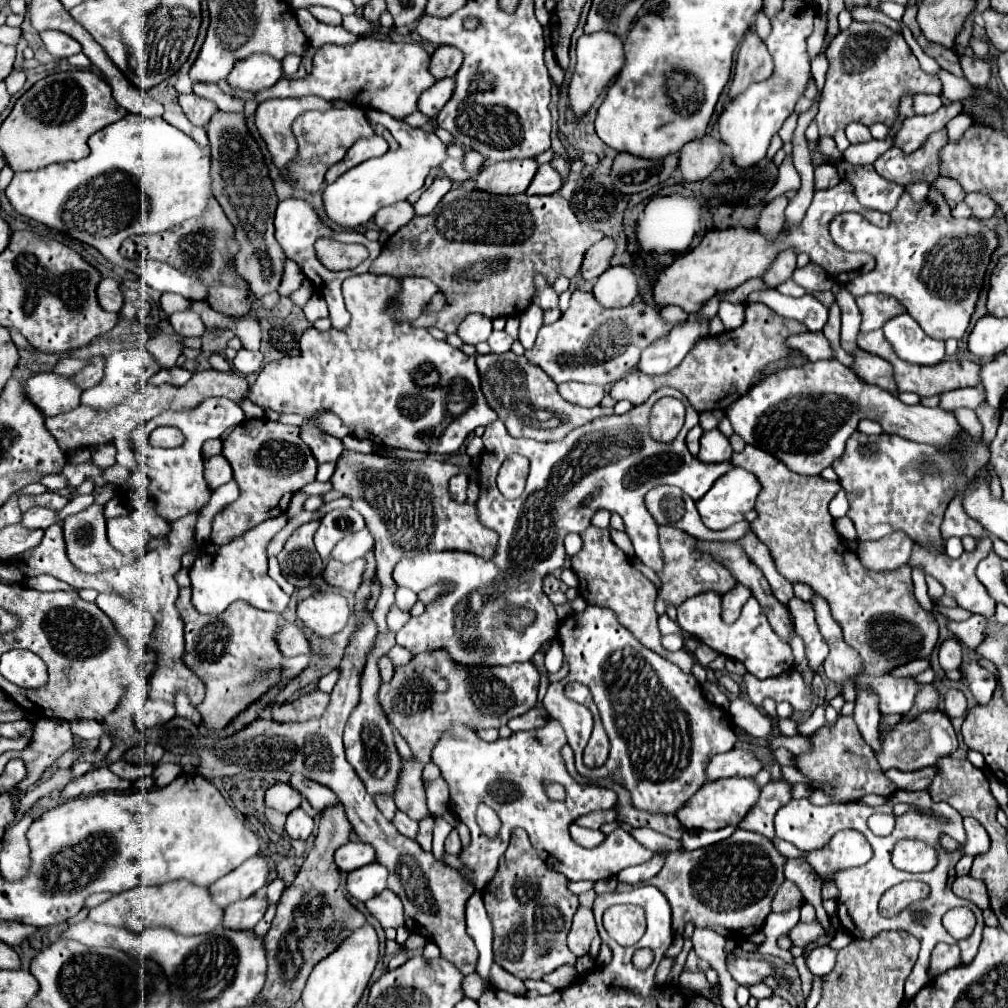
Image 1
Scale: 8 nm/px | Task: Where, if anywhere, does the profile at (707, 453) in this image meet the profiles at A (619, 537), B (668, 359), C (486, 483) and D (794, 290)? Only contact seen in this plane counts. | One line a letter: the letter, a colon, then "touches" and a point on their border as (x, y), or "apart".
A: apart
B: apart
C: touches (713, 462)
D: apart

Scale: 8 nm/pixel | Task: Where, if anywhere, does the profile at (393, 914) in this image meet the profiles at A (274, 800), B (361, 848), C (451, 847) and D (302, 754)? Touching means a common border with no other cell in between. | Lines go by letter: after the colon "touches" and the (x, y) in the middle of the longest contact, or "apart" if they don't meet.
A: apart
B: apart
C: apart
D: touches (401, 901)

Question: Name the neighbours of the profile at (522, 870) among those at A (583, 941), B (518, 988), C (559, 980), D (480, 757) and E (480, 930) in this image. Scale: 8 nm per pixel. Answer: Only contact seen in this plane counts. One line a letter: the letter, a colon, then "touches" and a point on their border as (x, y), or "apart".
A: touches (568, 933)
B: touches (508, 971)
C: touches (556, 969)
D: touches (533, 849)
E: touches (491, 923)

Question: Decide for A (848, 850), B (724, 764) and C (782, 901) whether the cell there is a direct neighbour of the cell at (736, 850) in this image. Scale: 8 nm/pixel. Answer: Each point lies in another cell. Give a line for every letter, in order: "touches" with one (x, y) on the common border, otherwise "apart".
A: touches (779, 850)
B: apart
C: touches (775, 894)

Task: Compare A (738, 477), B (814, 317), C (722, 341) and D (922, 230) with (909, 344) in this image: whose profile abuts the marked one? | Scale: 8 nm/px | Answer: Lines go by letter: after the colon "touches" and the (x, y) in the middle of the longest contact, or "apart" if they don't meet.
A: apart
B: apart
C: apart
D: touches (922, 328)

